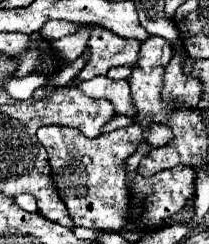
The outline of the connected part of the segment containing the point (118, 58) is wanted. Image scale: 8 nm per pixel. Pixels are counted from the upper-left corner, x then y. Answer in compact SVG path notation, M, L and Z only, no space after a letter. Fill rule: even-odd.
M103 27L93 29L89 47L91 61L77 75L79 81L87 81L97 75L107 75L107 71L117 65L135 67L139 59L139 43L135 43L135 39L121 39Z

